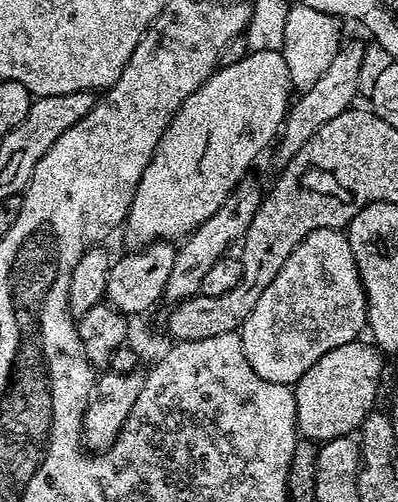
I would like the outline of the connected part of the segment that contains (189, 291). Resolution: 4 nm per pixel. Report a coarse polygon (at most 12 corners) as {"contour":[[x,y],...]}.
{"contour":[[241,179],[181,240],[167,300],[201,292],[208,269],[245,235],[264,187]]}

